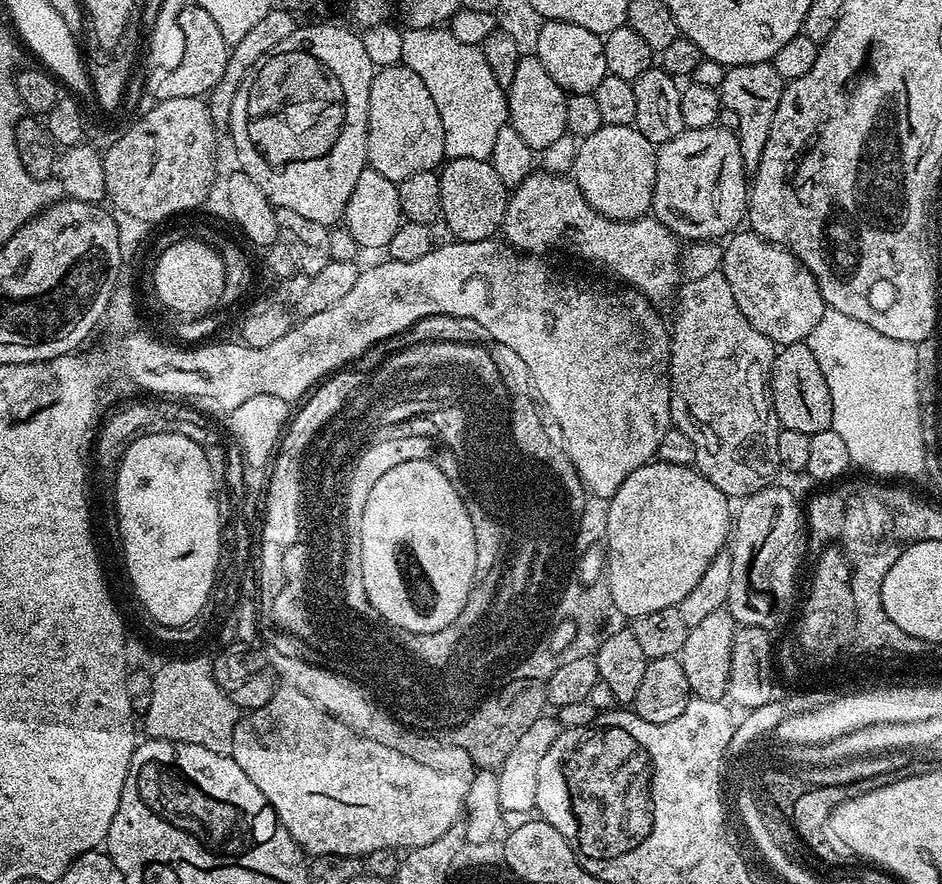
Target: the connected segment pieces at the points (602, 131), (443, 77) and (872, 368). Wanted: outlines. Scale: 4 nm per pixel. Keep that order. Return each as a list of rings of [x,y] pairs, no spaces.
[[[605,124],[594,134],[583,137],[580,153],[576,156],[576,173],[574,179],[579,186],[584,200],[596,213],[608,220],[638,220],[652,207],[654,182],[656,181],[657,149],[642,133],[626,126],[610,126]]]
[[[431,26],[427,28],[411,28],[403,33],[401,61],[403,67],[414,70],[422,82],[426,82],[426,90],[434,98],[434,106],[438,106],[438,114],[442,114],[442,130],[444,131],[444,155],[448,160],[454,158],[478,158],[487,160],[494,150],[494,138],[498,138],[498,130],[509,123],[508,98],[505,89],[494,78],[493,72],[484,57],[483,47],[467,45],[454,38],[448,30]]]
[[[831,310],[825,311],[824,316],[813,326],[812,333],[808,336],[806,343],[810,346],[814,358],[818,358],[818,366],[822,366],[822,374],[826,378],[826,386],[830,390],[830,398],[832,399],[832,428],[836,430],[842,441],[846,442],[851,463],[856,466],[861,464],[866,471],[877,472],[880,476],[902,476],[902,478],[909,478],[913,472],[918,472],[920,470],[920,463],[926,458],[926,452],[924,452],[926,437],[920,423],[915,347],[906,342],[898,342],[894,338],[886,338],[886,334],[878,334],[878,330],[870,330],[870,326],[866,326],[866,322],[854,322],[854,318],[846,318],[846,314]]]

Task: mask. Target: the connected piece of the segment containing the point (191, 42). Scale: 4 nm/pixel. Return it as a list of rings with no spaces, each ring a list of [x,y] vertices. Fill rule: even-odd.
[[[188,2],[180,11],[180,25],[184,39],[182,58],[177,60],[173,69],[166,72],[162,83],[155,88],[152,96],[157,101],[170,98],[207,97],[212,88],[218,86],[222,74],[226,74],[230,46],[226,42],[222,30],[218,30],[218,22],[214,22],[214,18],[210,18],[210,14],[206,14],[206,10],[202,10],[200,3]]]

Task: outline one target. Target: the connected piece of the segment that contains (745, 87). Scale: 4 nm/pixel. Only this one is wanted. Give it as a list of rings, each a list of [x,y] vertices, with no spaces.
[[[772,62],[762,64],[734,64],[725,71],[719,86],[720,103],[734,110],[739,117],[738,139],[745,172],[755,173],[770,134],[770,122],[774,122],[774,110],[784,93],[786,81],[779,76]]]

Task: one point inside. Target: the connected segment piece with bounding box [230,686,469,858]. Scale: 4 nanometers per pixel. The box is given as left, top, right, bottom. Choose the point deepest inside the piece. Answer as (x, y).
(339, 794)

